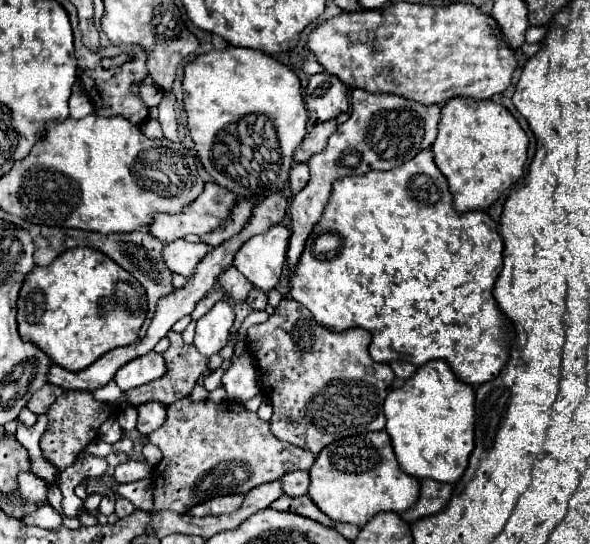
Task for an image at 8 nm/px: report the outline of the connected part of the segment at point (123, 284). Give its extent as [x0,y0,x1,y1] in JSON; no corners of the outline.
[17,247,147,371]

